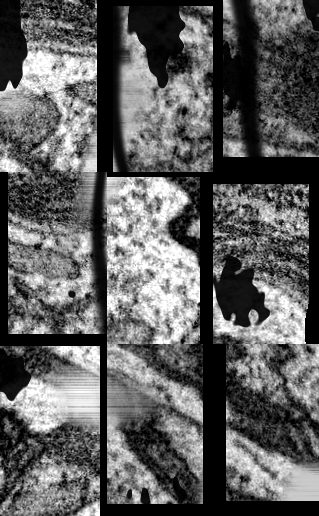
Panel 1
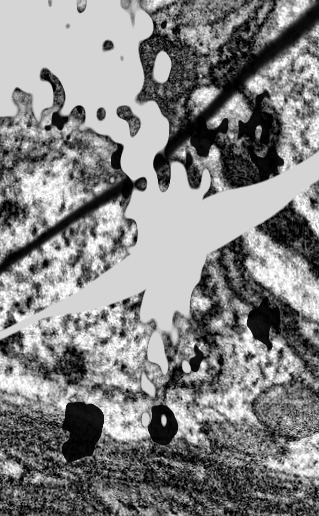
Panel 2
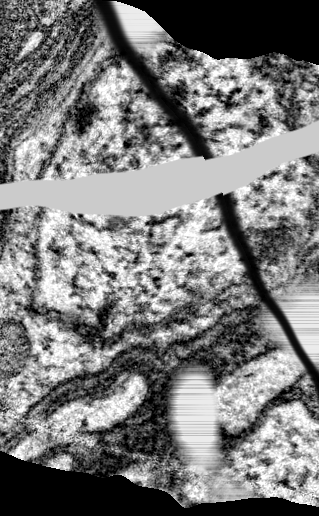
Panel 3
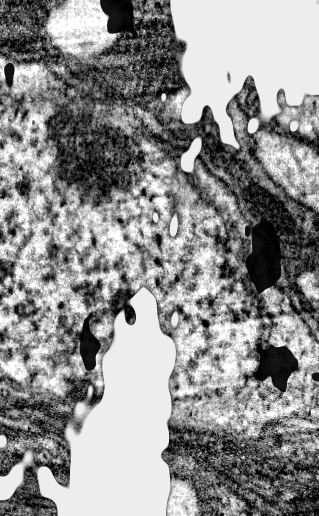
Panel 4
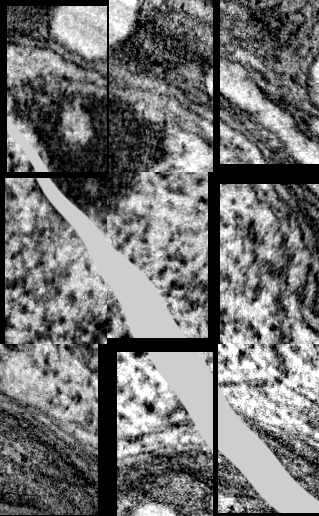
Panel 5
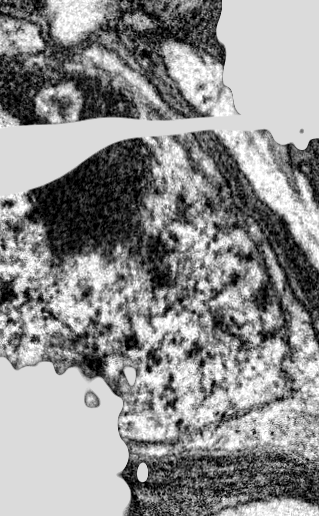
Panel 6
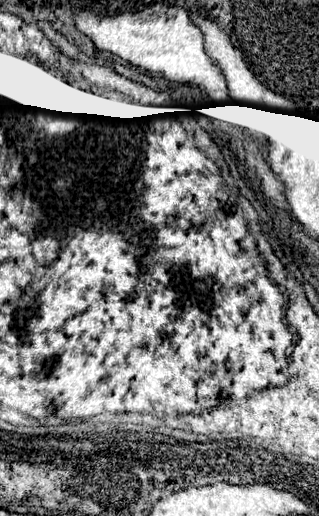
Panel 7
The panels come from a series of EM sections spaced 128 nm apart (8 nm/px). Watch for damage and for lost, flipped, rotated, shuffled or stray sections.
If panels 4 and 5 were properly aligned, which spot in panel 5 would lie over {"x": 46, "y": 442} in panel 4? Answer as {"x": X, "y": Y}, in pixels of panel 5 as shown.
{"x": 27, "y": 448}

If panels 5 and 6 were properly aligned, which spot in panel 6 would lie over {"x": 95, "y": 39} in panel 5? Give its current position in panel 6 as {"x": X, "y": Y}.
{"x": 78, "y": 28}

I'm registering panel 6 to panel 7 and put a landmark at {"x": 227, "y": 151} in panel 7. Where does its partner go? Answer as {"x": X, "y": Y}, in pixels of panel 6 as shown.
{"x": 234, "y": 164}

